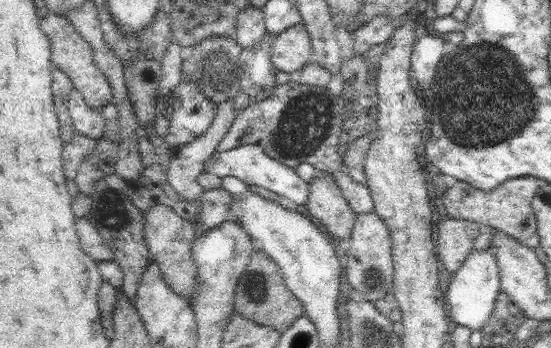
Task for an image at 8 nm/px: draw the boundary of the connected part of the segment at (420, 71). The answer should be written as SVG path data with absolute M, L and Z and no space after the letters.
M423 35L415 41L413 53L411 53L411 77L419 83L419 87L425 91L431 85L431 79L435 75L435 67L443 57L443 41L433 35Z

